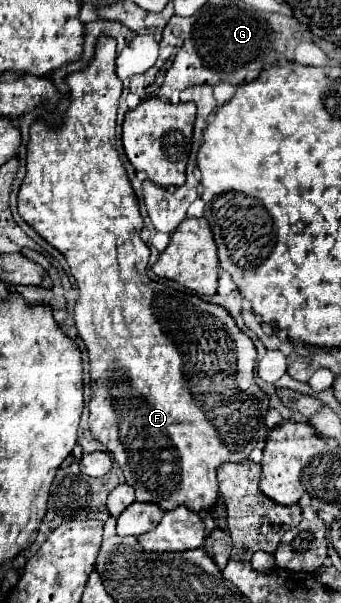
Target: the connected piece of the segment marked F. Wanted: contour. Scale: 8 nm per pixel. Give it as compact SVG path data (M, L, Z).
M105 38L97 42L97 52L93 58L93 64L85 68L83 72L75 72L67 78L67 84L71 88L71 104L65 114L65 122L59 130L49 128L43 122L37 122L31 126L31 140L29 140L29 154L27 154L27 176L19 190L19 214L21 218L43 238L47 240L55 250L59 250L77 280L79 286L79 298L77 298L77 336L87 346L89 356L89 374L91 374L91 402L89 402L89 430L91 436L101 442L107 452L111 452L113 460L123 470L125 482L135 488L135 498L139 502L151 502L157 504L161 510L175 510L177 506L185 506L187 510L201 512L211 510L217 504L219 498L219 486L215 478L215 470L225 462L245 462L251 454L251 450L257 446L259 438L265 434L265 414L269 410L269 398L267 394L255 384L253 378L253 366L257 350L251 342L251 338L241 332L235 324L235 320L229 316L229 312L221 306L203 302L195 294L177 292L173 288L167 288L163 284L157 284L149 280L147 276L147 262L149 262L149 248L139 238L139 232L143 228L143 218L139 214L139 202L131 188L131 182L127 178L127 172L123 168L123 162L119 160L117 146L115 146L115 118L117 118L117 106L121 98L121 80L115 74L115 44L113 40Z

